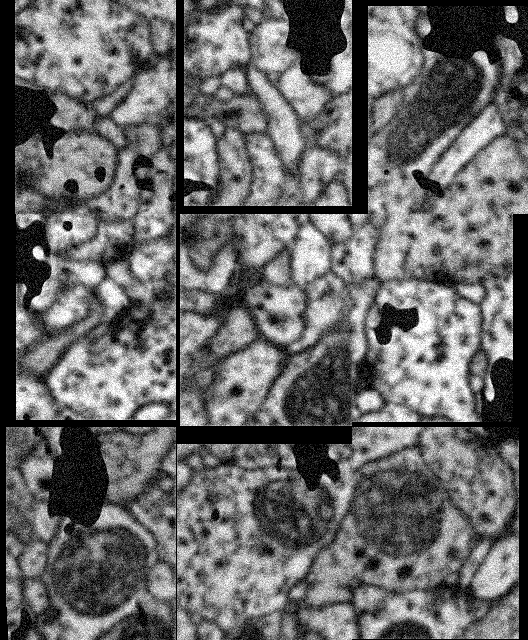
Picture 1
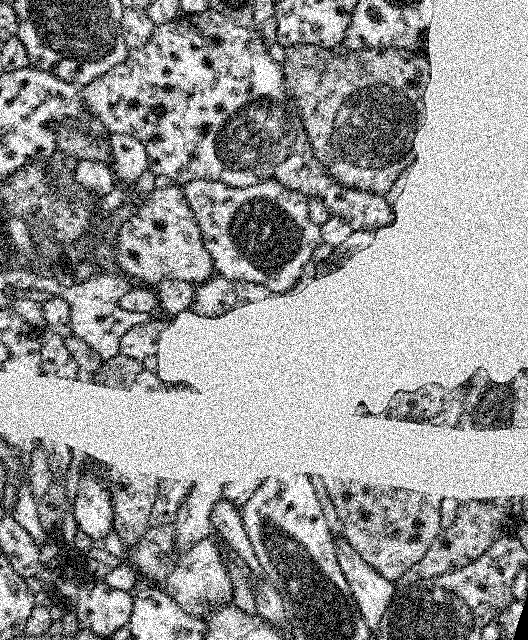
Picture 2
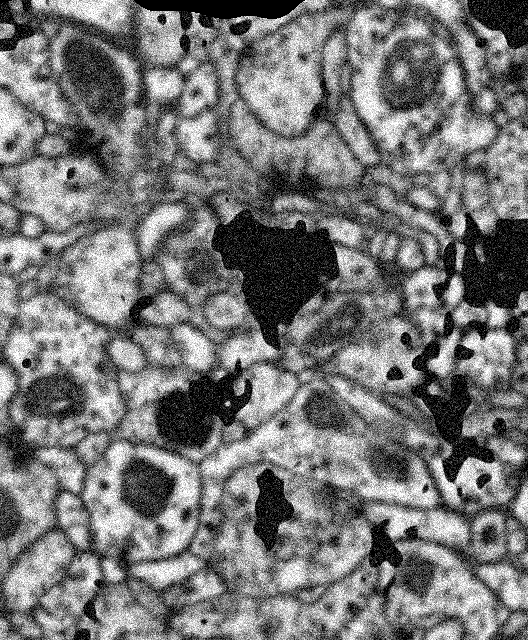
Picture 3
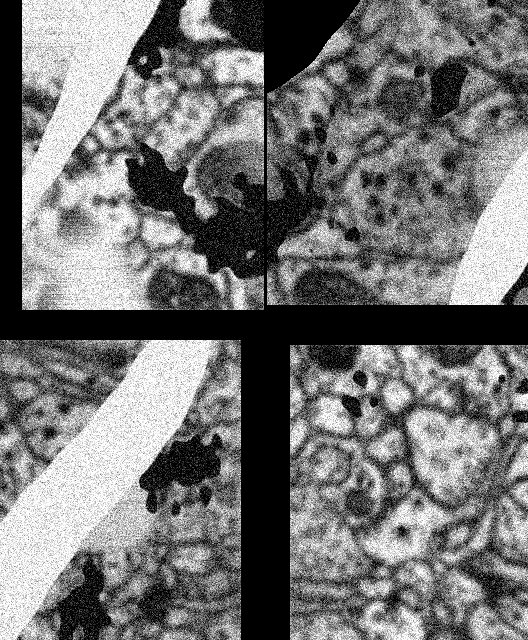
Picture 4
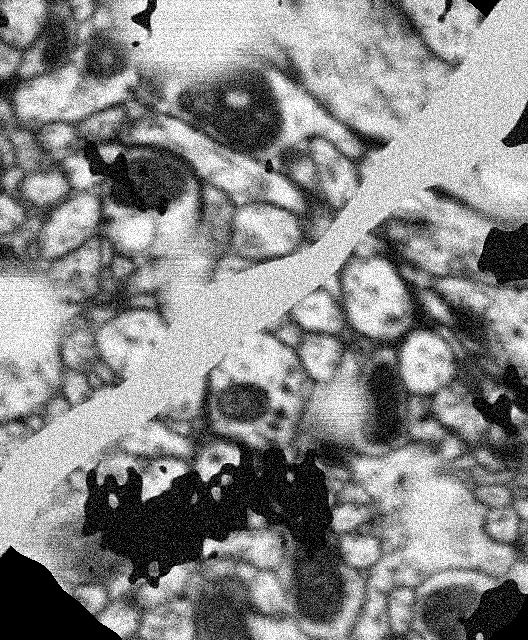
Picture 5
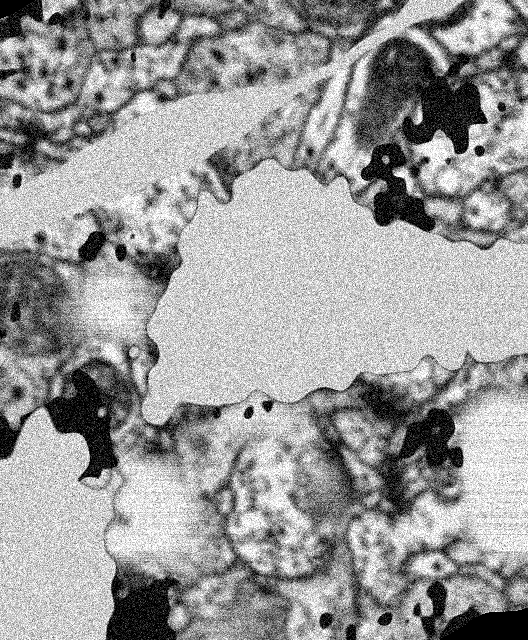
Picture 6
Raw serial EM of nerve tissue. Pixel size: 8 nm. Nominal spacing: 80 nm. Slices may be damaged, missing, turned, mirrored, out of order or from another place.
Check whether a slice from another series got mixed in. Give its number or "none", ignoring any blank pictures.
5

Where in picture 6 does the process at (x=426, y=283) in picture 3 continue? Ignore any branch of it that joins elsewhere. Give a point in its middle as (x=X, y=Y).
(x=487, y=207)

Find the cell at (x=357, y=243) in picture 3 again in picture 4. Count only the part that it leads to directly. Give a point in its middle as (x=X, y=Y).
(x=195, y=558)

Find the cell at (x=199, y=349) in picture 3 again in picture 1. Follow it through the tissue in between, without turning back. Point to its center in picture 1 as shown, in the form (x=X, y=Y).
(x=311, y=253)

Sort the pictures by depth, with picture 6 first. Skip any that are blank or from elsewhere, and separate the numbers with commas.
6, 1, 2, 4, 3

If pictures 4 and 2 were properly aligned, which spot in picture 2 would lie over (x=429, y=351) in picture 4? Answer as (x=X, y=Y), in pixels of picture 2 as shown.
(x=254, y=249)

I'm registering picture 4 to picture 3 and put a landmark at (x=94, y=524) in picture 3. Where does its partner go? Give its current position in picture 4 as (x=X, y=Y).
(x=121, y=182)

